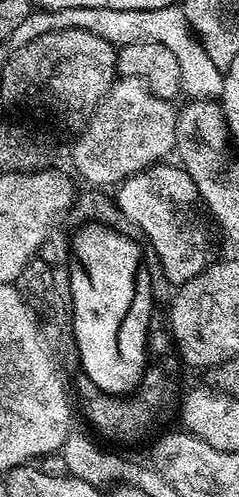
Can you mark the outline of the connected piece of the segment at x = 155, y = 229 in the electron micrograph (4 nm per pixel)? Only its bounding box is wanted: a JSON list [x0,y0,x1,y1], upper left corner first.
[116,161,210,285]

